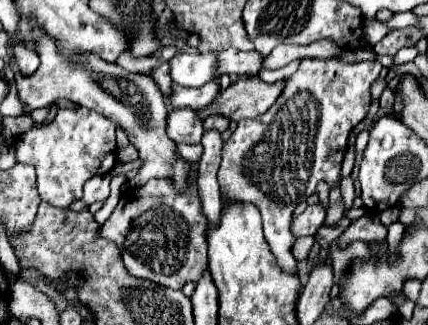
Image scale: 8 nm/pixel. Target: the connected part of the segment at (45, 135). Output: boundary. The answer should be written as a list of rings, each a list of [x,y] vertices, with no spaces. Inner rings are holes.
[[[60,109],[58,115],[50,125],[34,127],[26,133],[22,133],[16,141],[16,159],[20,163],[30,163],[36,167],[36,189],[42,197],[42,201],[48,201],[50,205],[60,205],[66,209],[74,199],[82,197],[82,185],[94,177],[94,175],[106,175],[116,165],[116,137],[114,137],[116,125],[112,125],[106,117],[100,117],[98,113],[90,109]]]

